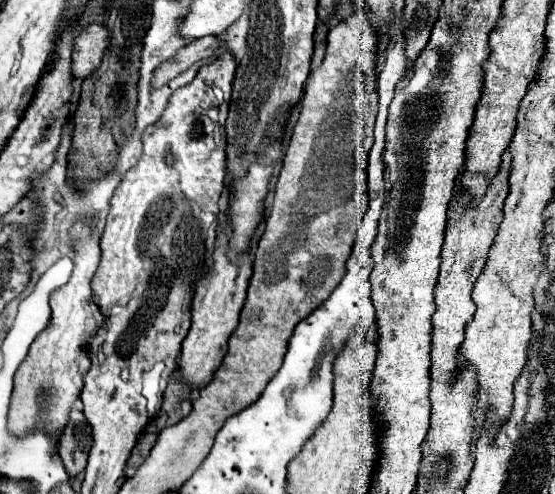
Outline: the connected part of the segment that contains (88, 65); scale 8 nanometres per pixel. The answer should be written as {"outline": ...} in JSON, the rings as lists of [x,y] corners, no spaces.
{"outline":[[[89,24],[77,34],[71,56],[71,70],[75,78],[87,78],[97,68],[105,50],[105,38],[109,38],[109,32],[105,32],[105,26],[101,24]]]}

